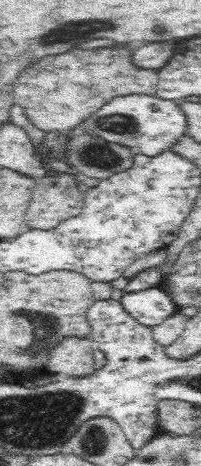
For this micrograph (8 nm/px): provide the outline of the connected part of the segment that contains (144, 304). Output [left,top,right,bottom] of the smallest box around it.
[119,287,178,330]

